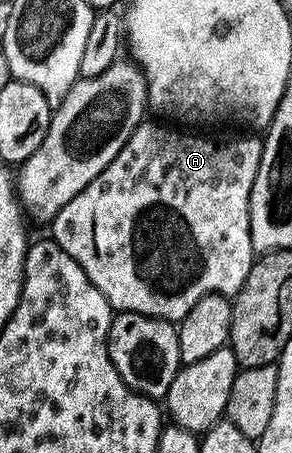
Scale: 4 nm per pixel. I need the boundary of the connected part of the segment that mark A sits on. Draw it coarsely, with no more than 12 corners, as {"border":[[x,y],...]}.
{"border":[[143,122],[53,217],[111,309],[180,322],[256,259],[262,140]]}

